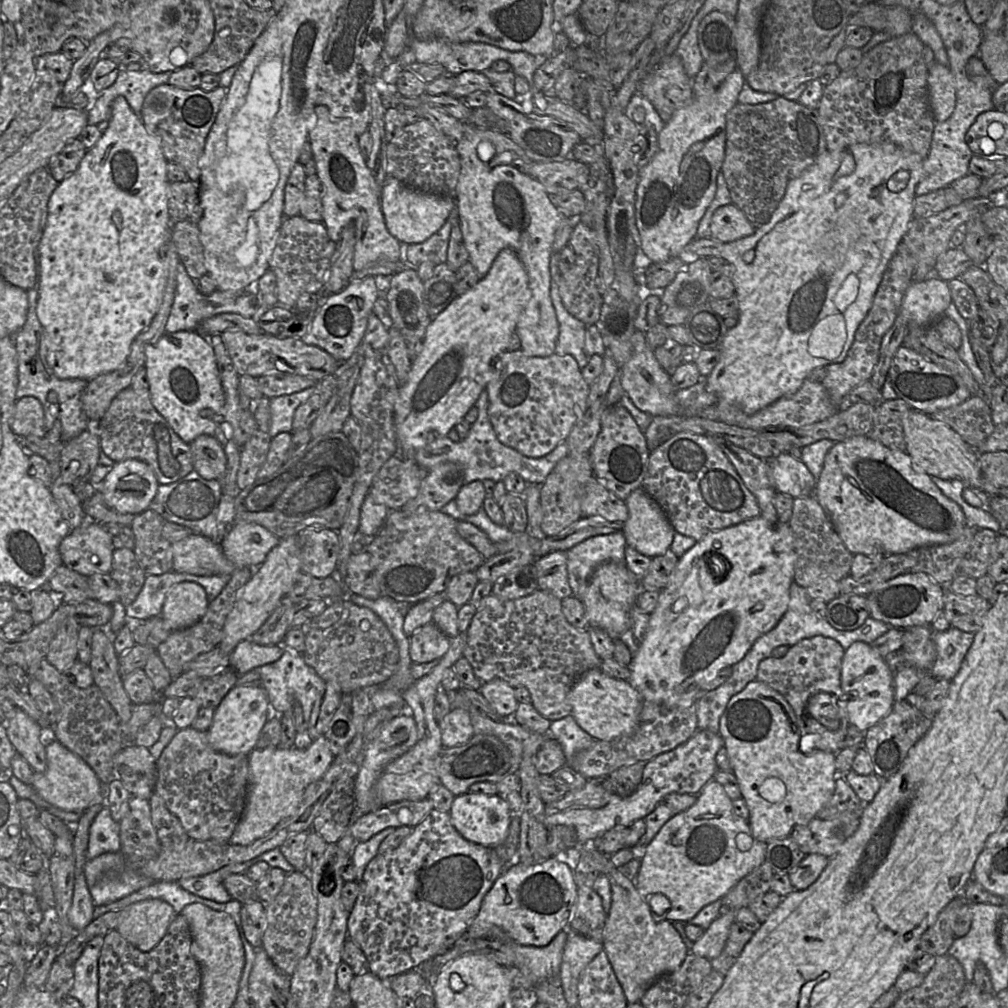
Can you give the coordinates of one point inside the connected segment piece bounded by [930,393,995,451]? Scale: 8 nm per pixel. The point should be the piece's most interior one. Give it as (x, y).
(972, 419)

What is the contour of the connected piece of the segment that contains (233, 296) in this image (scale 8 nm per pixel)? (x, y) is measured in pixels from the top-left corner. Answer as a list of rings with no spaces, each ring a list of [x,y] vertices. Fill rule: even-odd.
[[[180,261],[177,267],[177,289],[172,309],[168,317],[165,334],[178,331],[196,331],[199,324],[207,318],[222,314],[236,313],[246,318],[252,318],[257,310],[256,284],[245,288],[244,292],[233,292],[216,289],[210,295],[200,293],[194,280],[188,275],[185,266]]]

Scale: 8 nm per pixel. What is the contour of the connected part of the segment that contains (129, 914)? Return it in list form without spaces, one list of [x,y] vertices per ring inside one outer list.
[[[147,899],[120,911],[116,930],[142,952],[153,949],[164,937],[176,912],[161,899]]]

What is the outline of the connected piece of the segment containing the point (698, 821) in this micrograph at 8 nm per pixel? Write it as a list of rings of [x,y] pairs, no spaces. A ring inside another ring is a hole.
[[[714,779],[710,780],[698,794],[695,804],[669,819],[642,849],[641,867],[635,886],[644,898],[653,893],[662,893],[669,898],[671,908],[664,913],[667,920],[688,923],[703,907],[721,899],[740,879],[766,861],[767,842],[753,838],[748,820],[733,812],[732,802],[722,785]],[[739,833],[746,833],[753,838],[749,850],[742,851],[738,848],[736,836]]]

